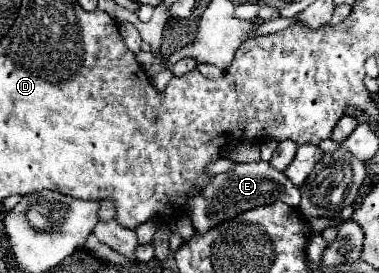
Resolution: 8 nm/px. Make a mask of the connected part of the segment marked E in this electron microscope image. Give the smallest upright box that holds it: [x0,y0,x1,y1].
[189,163,301,233]

